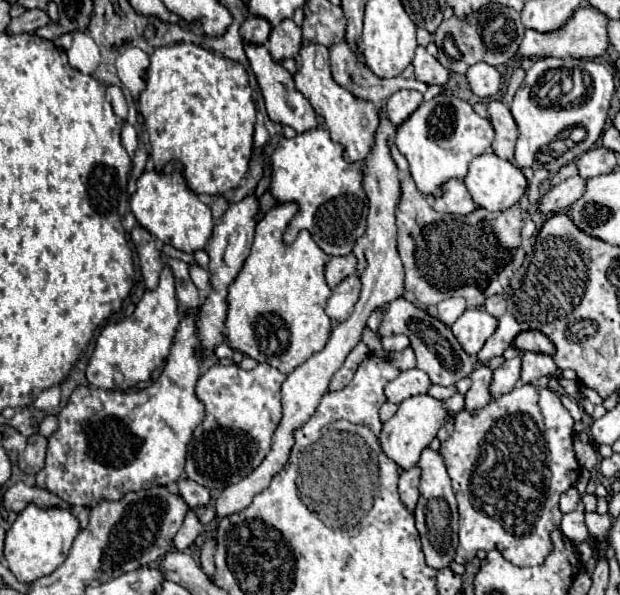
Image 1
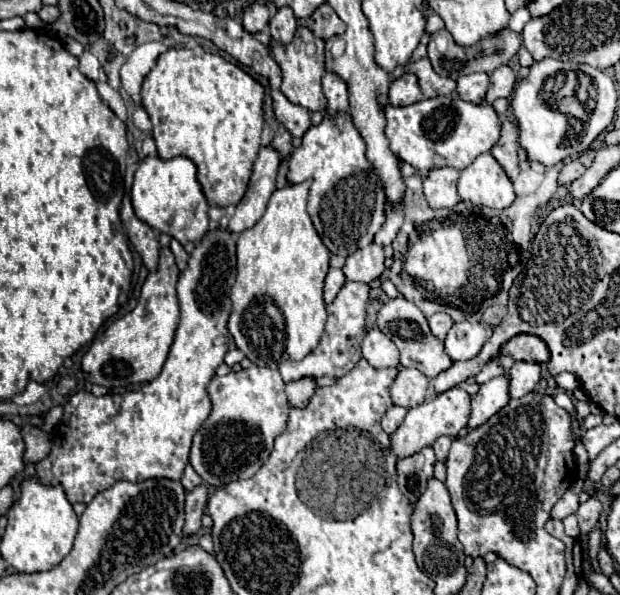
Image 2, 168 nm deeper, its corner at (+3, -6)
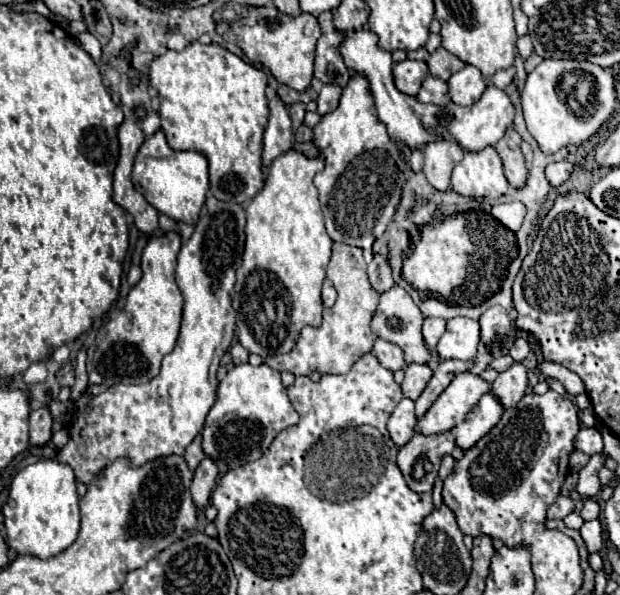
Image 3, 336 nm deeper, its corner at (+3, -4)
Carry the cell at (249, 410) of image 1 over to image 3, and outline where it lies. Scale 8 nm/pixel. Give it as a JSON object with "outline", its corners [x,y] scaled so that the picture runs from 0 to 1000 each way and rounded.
{"outline":[[[403,610],[381,613],[352,644],[348,677],[339,687],[326,721],[326,755],[348,782],[381,788],[400,775],[419,771],[442,734],[468,714],[477,714],[481,694],[474,691],[461,650],[452,640],[452,624],[429,610],[406,617]]]}

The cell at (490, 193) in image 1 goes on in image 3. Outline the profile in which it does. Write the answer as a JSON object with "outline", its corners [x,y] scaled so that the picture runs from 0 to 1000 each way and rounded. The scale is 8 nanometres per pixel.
{"outline":[[[784,247],[771,257],[748,257],[729,287],[729,318],[765,334],[806,334],[816,328],[819,304],[800,250]]]}

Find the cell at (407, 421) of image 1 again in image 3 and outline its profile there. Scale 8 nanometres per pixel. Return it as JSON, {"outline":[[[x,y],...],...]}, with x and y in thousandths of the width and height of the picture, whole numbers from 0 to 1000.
{"outline":[[[739,627],[732,640],[710,661],[700,681],[674,704],[671,721],[684,731],[703,731],[732,721],[748,708],[755,691],[790,654],[790,644],[761,627]]]}

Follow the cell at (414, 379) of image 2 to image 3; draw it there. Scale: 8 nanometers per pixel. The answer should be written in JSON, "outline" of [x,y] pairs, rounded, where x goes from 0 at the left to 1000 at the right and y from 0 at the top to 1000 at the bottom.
{"outline":[[[665,610],[655,617],[655,634],[648,640],[648,661],[652,667],[671,674],[677,667],[677,661],[684,657],[684,650],[690,647],[697,634],[697,620],[690,613],[674,613],[674,610]]]}

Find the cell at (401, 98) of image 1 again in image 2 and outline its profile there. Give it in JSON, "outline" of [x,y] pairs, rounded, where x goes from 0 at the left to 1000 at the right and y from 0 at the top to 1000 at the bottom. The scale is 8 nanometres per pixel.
{"outline":[[[652,123],[648,129],[635,133],[629,139],[629,153],[626,153],[626,170],[639,173],[639,180],[645,176],[665,176],[671,170],[684,166],[677,146],[674,146],[674,133],[668,123]]]}

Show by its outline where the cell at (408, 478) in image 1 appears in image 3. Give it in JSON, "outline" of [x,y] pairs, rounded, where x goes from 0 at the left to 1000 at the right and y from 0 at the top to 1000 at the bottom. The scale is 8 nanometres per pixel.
{"outline":[[[726,724],[706,731],[668,731],[658,748],[642,758],[642,785],[671,829],[697,825],[700,805],[706,798],[710,771],[732,755],[732,731]]]}

